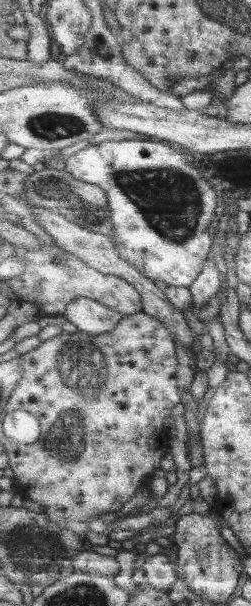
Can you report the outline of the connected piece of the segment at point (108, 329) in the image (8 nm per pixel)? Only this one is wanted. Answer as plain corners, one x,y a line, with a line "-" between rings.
85,296
68,305
64,318
87,334
114,333
124,316
117,310

